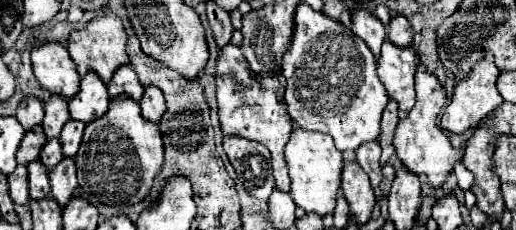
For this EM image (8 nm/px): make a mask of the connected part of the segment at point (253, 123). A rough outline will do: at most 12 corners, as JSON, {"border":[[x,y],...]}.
{"border":[[239,46],[219,50],[219,122],[271,150],[289,190],[283,148],[293,130],[285,78],[253,76]]}

